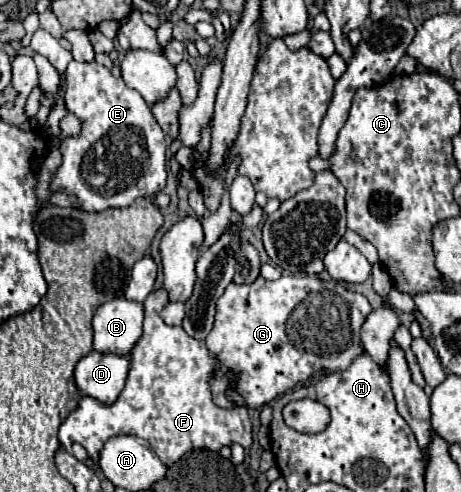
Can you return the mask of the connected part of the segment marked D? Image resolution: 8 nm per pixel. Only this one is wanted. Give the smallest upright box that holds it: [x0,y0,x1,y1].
[74,351,130,403]

